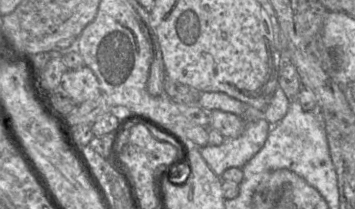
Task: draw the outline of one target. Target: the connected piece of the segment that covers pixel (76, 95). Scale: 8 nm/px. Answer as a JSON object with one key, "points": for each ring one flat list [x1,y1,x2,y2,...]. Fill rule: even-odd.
{"points":[[87,65,79,69,68,69,62,77,61,90,76,104,102,94,98,78]]}

